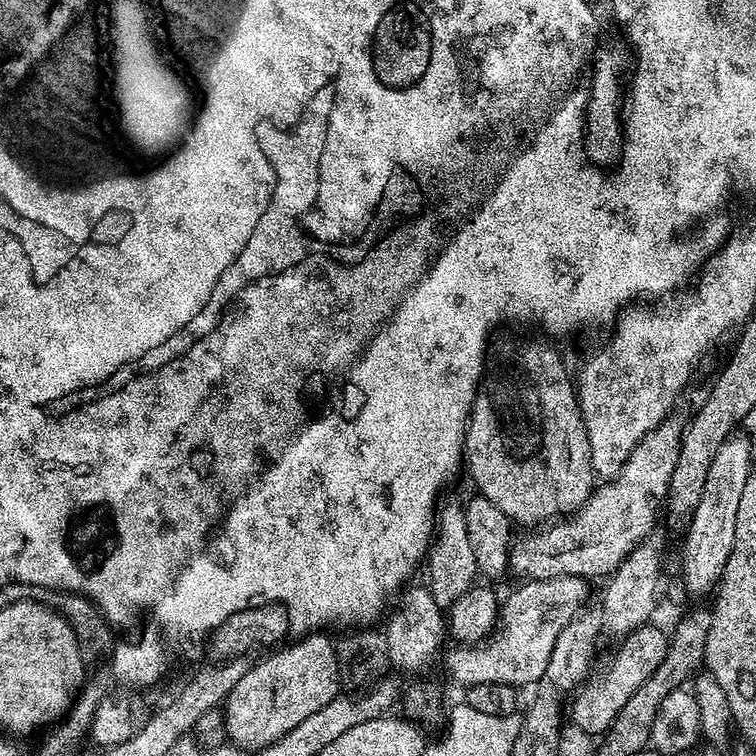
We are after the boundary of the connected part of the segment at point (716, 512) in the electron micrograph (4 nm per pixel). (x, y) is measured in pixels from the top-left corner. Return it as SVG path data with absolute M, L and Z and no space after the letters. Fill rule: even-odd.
M733 434L728 437L726 442L722 442L722 446L718 449L718 454L710 466L710 471L706 473L706 490L702 490L698 510L694 510L684 538L686 539L684 542L684 588L696 596L704 596L708 591L709 595L719 585L720 576L732 553L734 530L738 518L738 502L742 499L742 489L746 487L746 478L750 478L750 474L754 470L752 452L754 452L754 446L748 440L747 435Z

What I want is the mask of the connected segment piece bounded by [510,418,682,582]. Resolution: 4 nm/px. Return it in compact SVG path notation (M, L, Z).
M669 418L656 427L650 434L646 434L643 441L638 444L630 454L630 458L624 464L622 471L617 476L611 477L607 482L593 491L591 498L584 503L584 505L578 509L578 511L567 517L561 518L555 522L549 523L547 526L541 527L533 536L528 536L525 540L517 539L510 548L510 568L514 573L517 572L521 577L521 581L529 582L531 580L550 580L552 578L562 578L563 576L583 576L585 578L593 578L592 576L601 576L601 578L607 578L616 571L616 567L619 566L625 558L635 550L643 540L649 539L653 535L652 532L656 528L656 519L661 519L662 516L662 505L667 501L668 498L668 487L670 486L670 478L674 478L674 466L678 466L678 450L680 449L680 439L682 437L681 425L675 424L675 419Z

